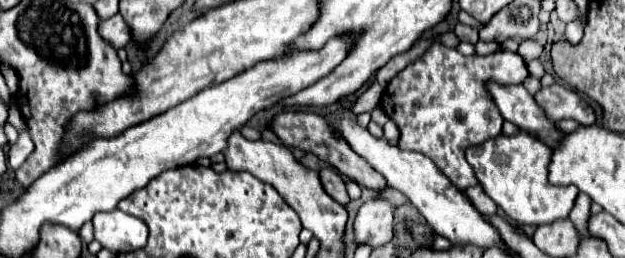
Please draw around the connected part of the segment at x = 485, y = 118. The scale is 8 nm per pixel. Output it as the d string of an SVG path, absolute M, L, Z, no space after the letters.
M434 41L422 57L390 79L382 95L380 107L400 129L398 147L430 157L460 189L478 185L476 173L472 165L468 165L464 151L466 147L498 137L504 123L492 97L488 97L486 83L524 83L530 73L526 69L526 61L522 61L524 59L518 53L502 49L486 57L466 57L456 49L448 49L440 41Z

